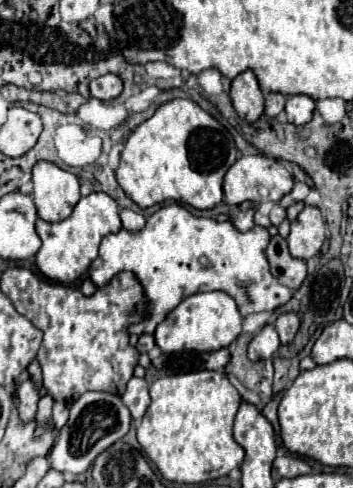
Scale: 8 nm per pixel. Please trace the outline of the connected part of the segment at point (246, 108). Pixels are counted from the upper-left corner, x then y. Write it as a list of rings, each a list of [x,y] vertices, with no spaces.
[[[252,70],[242,72],[232,80],[232,104],[244,122],[256,122],[264,112],[264,92]]]

